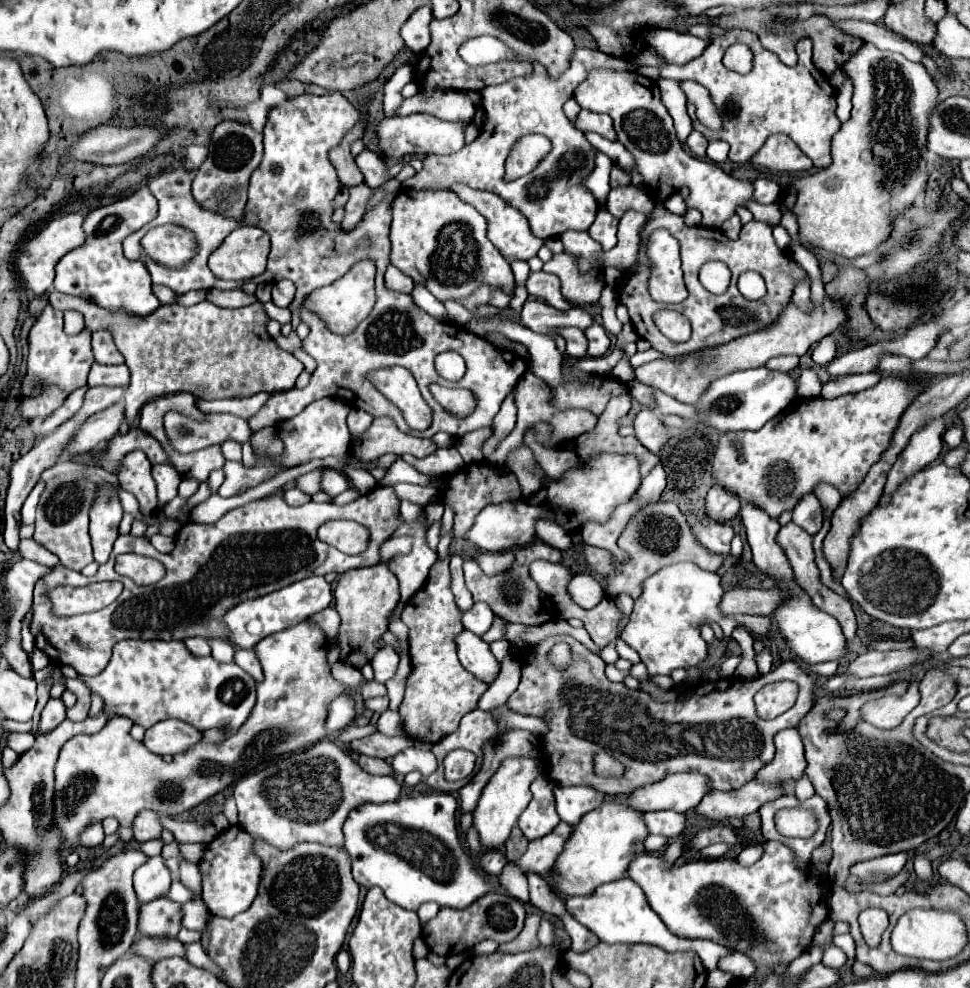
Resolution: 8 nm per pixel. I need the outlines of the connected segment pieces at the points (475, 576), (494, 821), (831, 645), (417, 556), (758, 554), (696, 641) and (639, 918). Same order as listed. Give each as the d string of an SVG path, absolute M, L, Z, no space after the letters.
M534 541L530 545L518 547L512 551L514 553L514 563L508 571L498 573L498 575L486 575L478 563L464 563L464 579L466 579L466 587L472 593L474 601L484 601L488 603L488 607L492 609L492 613L500 619L506 619L510 623L530 623L530 625L544 625L548 621L554 619L556 611L552 601L538 589L538 585L530 579L528 575L528 565L536 559L544 559L550 563L560 563L562 561L562 553L542 541Z
M510 759L502 763L502 769L494 773L488 785L482 791L482 797L472 813L472 827L478 831L480 845L484 851L500 851L504 849L506 839L510 837L510 829L516 825L522 809L530 803L530 783L534 777L542 773L542 763L536 759Z
M794 593L794 599L790 597L790 603L782 605L778 613L774 615L780 627L782 637L786 639L790 651L802 661L802 663L822 663L822 661L836 661L844 657L846 653L846 639L842 635L842 629L834 617L828 613L822 613L814 609L810 597L806 593Z
M422 507L422 513L416 521L402 521L402 525L392 535L392 539L412 537L410 553L394 555L388 561L390 571L400 583L400 597L404 603L422 587L422 581L426 581L426 569L430 569L430 565L434 565L434 561L438 559L438 553L428 547L426 531L426 513Z
M754 503L742 505L740 515L746 527L754 565L772 579L776 579L780 585L790 585L790 581L794 579L794 571L780 545L776 543L776 533L780 529L778 519L770 517L764 509Z
M676 563L660 569L642 583L642 595L634 603L628 625L622 631L622 639L638 651L642 663L650 675L670 675L674 669L694 667L706 657L706 641L700 637L700 625L716 621L730 638L736 625L752 631L752 635L768 637L772 631L772 619L764 616L718 613L718 601L724 595L720 575L700 569L694 563Z
M622 877L618 881L600 885L590 897L572 897L566 901L566 911L584 927L588 927L600 941L604 943L648 943L648 945L658 945L666 951L696 951L708 971L718 969L718 963L722 957L732 955L736 949L718 945L714 941L692 941L692 939L682 939L676 937L668 931L668 927L662 923L662 919L646 905L646 897L634 881L628 877Z

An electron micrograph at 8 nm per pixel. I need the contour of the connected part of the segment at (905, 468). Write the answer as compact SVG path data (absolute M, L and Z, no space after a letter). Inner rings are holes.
M932 417L928 419L912 437L910 443L906 445L906 449L898 455L896 463L892 465L890 473L888 473L888 481L884 487L884 495L880 499L880 503L886 503L890 493L910 475L916 473L918 469L924 469L926 465L930 465L932 461L938 459L942 445L940 445L940 437L946 431L946 421L944 417Z

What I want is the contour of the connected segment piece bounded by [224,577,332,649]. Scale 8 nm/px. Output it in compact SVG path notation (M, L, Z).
M306 577L280 591L234 605L232 609L228 609L224 613L224 623L238 649L254 649L260 639L268 637L276 631L284 631L292 625L298 625L300 621L326 609L330 605L330 601L332 601L332 591L330 591L330 585L324 581L324 577Z

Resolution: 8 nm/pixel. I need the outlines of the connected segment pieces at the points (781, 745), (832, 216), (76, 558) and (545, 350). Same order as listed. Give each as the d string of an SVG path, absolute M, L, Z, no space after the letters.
M796 727L784 729L774 737L776 755L770 765L762 767L758 771L758 781L796 781L802 777L806 769L806 757L804 757L804 743Z
M864 43L852 57L842 65L844 73L852 79L852 115L832 139L832 165L818 171L816 175L800 177L780 195L782 201L796 213L800 225L802 245L812 243L822 249L834 251L846 259L870 253L886 241L890 235L892 217L914 203L916 195L926 183L926 113L936 105L938 87L920 63L912 63L906 57L882 51L870 43Z
M78 479L72 483L60 483L46 487L40 495L36 509L36 531L34 541L54 553L60 563L72 571L82 571L92 563L92 546L89 535L89 513L98 497L98 485L90 479Z
M518 287L518 291L516 291L512 303L508 305L508 309L504 309L504 313L502 313L500 317L490 319L490 321L472 321L472 323L466 325L466 329L468 329L468 331L474 329L474 335L482 335L482 329L498 329L500 333L506 333L506 337L508 337L510 341L522 343L522 345L528 349L528 353L530 353L530 359L528 359L530 371L532 371L536 377L540 377L542 381L546 381L550 387L554 387L554 385L558 385L558 381L560 381L560 377L562 377L562 371L560 371L560 365L562 365L562 353L558 351L558 347L556 347L556 343L554 343L552 337L538 335L538 333L534 333L534 331L530 331L530 329L518 325L516 313L522 309L526 297L528 297L526 289L524 289L524 287Z

